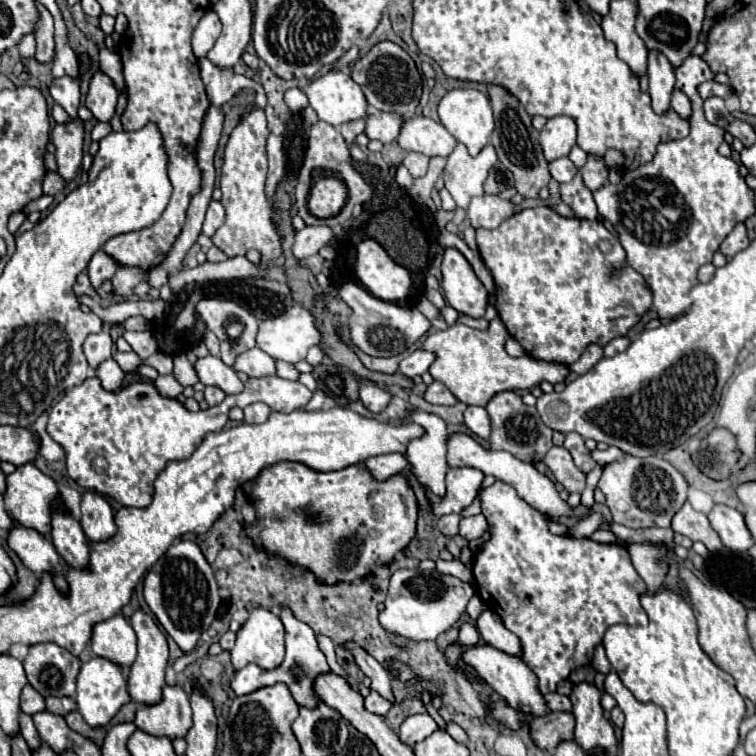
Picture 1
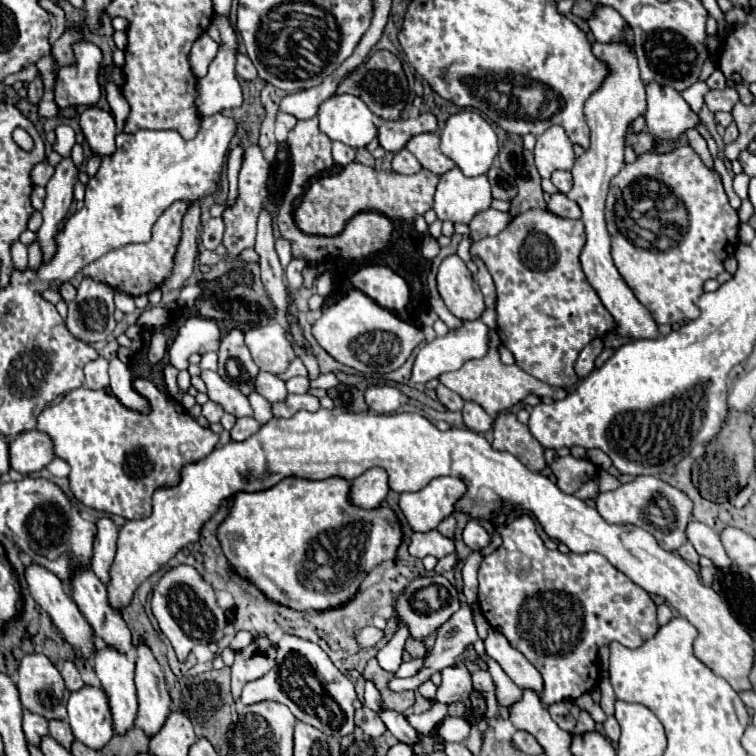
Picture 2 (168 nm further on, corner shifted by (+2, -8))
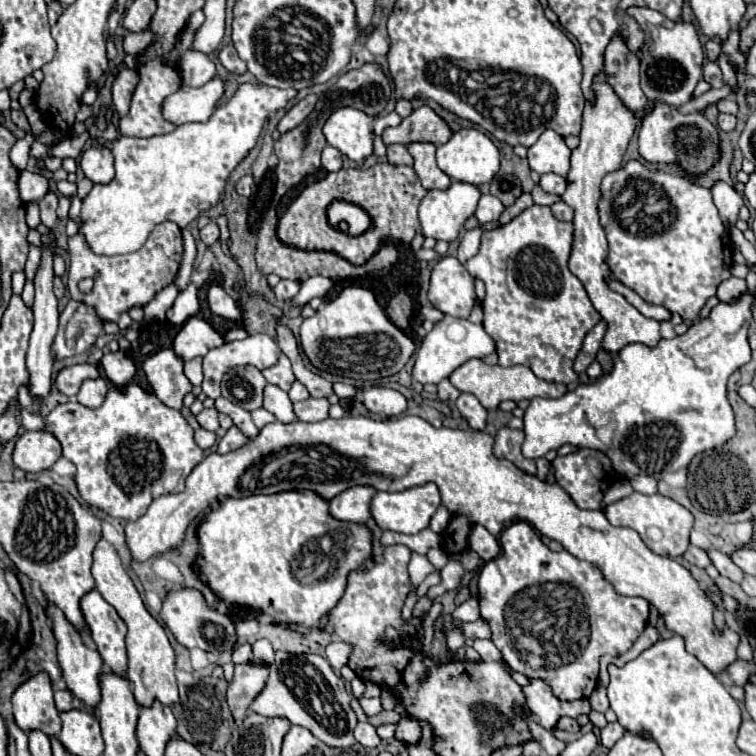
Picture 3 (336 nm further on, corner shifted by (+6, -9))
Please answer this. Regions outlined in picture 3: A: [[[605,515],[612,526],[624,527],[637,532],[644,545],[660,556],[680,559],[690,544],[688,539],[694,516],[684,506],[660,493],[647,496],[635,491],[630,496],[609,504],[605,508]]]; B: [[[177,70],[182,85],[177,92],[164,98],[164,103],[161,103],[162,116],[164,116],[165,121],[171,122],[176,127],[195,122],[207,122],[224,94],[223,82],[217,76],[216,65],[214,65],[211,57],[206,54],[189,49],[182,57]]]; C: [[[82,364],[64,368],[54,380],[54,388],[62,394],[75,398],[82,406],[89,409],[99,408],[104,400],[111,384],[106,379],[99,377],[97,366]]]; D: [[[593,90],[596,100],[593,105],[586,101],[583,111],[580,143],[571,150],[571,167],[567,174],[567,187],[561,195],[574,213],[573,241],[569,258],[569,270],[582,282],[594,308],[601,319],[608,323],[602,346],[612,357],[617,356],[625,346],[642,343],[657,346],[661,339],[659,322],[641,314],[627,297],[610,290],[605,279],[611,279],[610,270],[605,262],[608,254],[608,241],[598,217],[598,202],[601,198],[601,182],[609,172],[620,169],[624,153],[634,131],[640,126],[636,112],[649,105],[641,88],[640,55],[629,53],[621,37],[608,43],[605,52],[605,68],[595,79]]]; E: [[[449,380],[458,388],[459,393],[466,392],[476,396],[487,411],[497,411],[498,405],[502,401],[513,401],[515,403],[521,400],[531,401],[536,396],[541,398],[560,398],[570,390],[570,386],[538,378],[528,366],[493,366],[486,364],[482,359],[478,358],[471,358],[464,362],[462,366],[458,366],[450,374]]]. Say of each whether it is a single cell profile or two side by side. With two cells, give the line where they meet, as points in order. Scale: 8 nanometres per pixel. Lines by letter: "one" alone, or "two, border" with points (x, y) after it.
A: one
B: two, border (216, 76), (200, 87), (182, 85)
C: two, border (98, 377), (86, 379), (80, 385), (74, 397)
D: two, border (603, 73), (617, 99), (634, 113)
E: one

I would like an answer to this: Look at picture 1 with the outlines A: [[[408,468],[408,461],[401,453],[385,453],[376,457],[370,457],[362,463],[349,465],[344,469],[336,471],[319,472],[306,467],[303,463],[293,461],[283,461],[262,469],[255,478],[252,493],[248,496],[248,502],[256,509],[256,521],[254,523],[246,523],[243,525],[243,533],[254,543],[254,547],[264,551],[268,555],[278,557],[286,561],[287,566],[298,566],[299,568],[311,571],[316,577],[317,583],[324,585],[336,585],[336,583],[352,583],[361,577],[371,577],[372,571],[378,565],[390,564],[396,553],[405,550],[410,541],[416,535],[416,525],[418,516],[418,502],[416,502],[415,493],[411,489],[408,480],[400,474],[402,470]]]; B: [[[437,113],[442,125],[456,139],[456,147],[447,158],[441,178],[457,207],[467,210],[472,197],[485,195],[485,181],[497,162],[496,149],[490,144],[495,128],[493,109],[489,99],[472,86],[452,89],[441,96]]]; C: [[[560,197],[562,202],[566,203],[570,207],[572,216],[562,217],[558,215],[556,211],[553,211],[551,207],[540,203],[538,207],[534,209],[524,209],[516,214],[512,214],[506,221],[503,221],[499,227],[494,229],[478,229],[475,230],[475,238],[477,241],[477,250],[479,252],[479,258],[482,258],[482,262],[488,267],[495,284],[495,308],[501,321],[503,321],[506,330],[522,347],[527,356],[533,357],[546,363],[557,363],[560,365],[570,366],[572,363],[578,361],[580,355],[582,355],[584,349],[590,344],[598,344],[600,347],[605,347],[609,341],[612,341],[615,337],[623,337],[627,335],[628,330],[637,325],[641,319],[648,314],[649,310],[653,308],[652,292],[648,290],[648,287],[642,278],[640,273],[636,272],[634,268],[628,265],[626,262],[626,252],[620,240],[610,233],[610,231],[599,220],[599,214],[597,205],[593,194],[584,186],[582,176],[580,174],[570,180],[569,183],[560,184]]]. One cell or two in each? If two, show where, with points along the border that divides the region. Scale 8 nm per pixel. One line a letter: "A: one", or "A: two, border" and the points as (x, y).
A: two, border (363, 462), (365, 468), (379, 481), (394, 474), (399, 474)
B: two, border (457, 144), (463, 144), (473, 156), (489, 144)
C: two, border (572, 215), (579, 218), (598, 219)

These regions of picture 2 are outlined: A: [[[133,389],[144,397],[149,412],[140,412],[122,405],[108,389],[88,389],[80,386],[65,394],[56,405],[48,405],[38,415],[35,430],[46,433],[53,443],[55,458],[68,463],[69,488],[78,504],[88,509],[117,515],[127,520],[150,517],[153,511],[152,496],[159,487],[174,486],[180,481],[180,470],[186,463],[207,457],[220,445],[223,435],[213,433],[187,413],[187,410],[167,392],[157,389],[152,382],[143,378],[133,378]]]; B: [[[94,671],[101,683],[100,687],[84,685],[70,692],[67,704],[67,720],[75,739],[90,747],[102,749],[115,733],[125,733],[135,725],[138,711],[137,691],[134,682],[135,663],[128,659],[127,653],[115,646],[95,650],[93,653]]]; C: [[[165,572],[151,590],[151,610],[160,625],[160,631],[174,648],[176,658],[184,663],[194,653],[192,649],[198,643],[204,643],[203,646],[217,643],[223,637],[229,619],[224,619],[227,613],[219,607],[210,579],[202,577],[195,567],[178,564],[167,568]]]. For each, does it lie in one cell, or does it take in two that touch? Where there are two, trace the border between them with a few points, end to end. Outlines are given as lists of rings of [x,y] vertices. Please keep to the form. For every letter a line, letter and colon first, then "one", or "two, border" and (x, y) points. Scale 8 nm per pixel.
A: one
B: two, border (101, 686), (107, 697), (113, 722), (112, 726), (115, 732)
C: one

